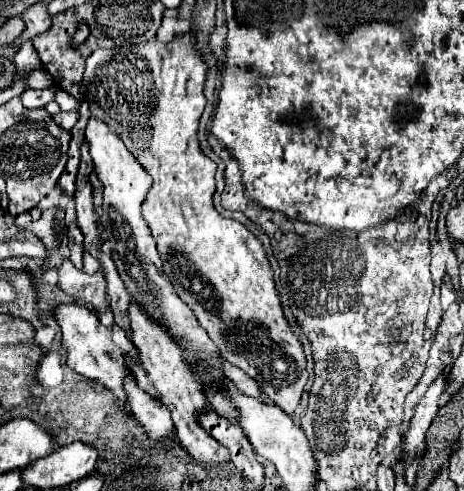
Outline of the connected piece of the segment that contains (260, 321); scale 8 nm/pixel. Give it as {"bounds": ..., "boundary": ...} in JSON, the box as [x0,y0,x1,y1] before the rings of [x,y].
{"bounds":[79,29,309,413],"boundary":[[[187,29],[175,35],[171,43],[159,43],[153,39],[115,49],[97,49],[87,57],[79,89],[89,103],[91,115],[119,133],[125,147],[153,177],[153,187],[149,189],[141,211],[153,239],[157,241],[163,271],[173,283],[175,293],[191,307],[199,325],[219,347],[221,357],[243,369],[249,377],[257,379],[261,391],[285,413],[293,413],[301,401],[309,373],[305,369],[301,343],[285,321],[273,283],[273,269],[265,257],[261,241],[245,225],[233,219],[225,219],[213,207],[217,163],[203,153],[197,139],[199,117],[205,109],[203,83],[207,69],[209,67],[197,47],[197,31]]]}

